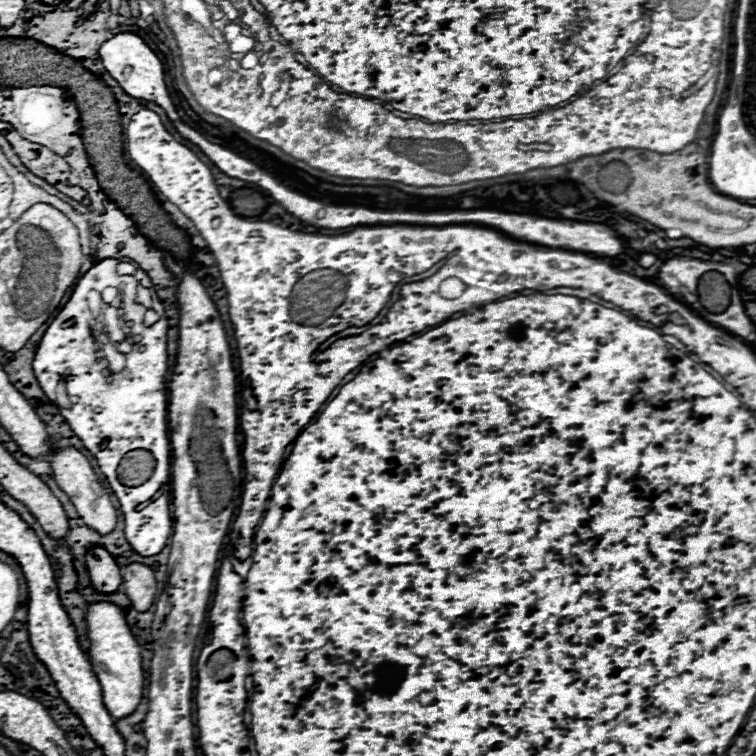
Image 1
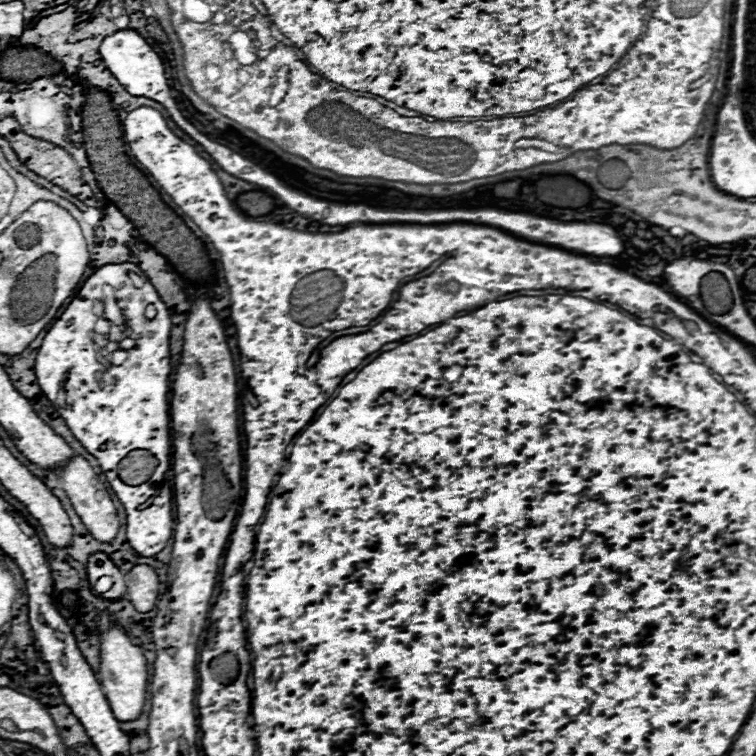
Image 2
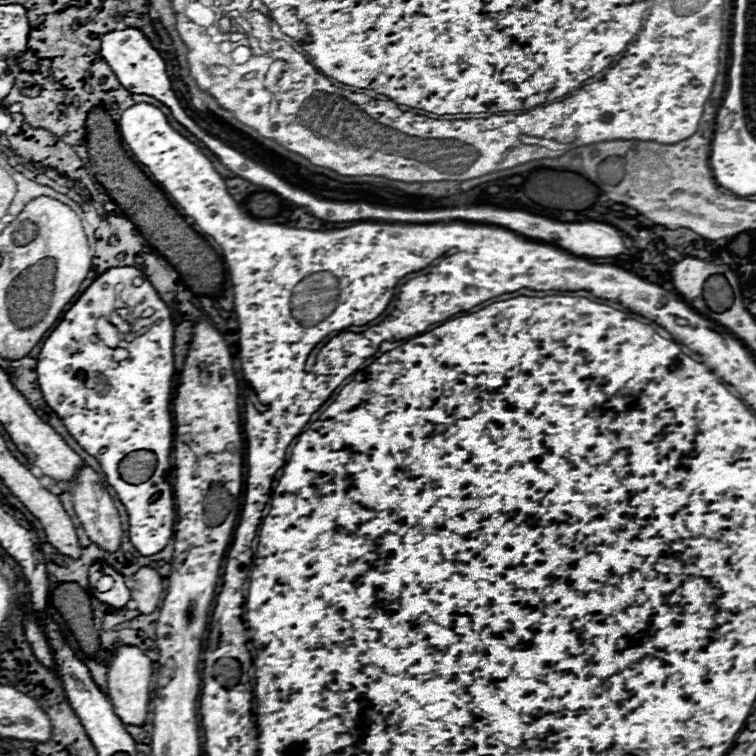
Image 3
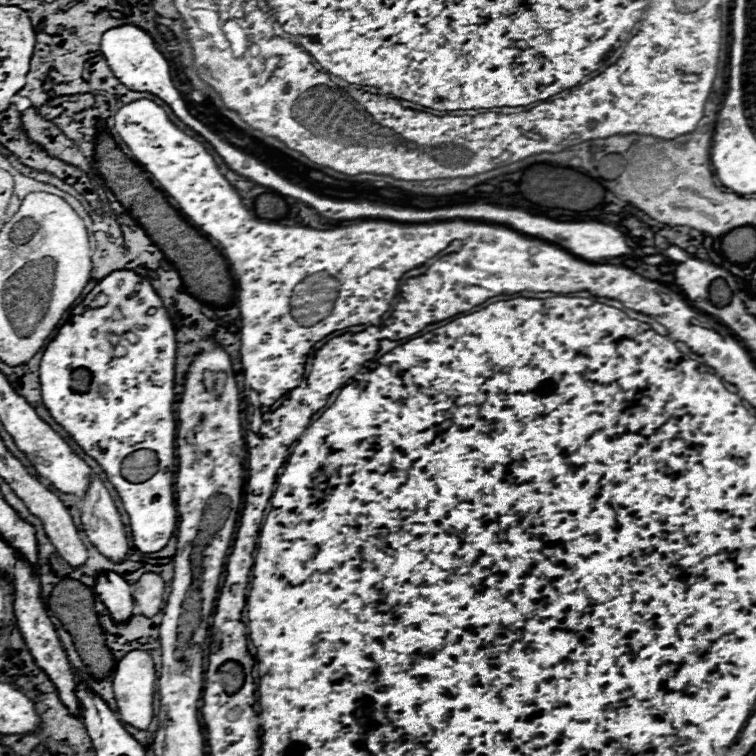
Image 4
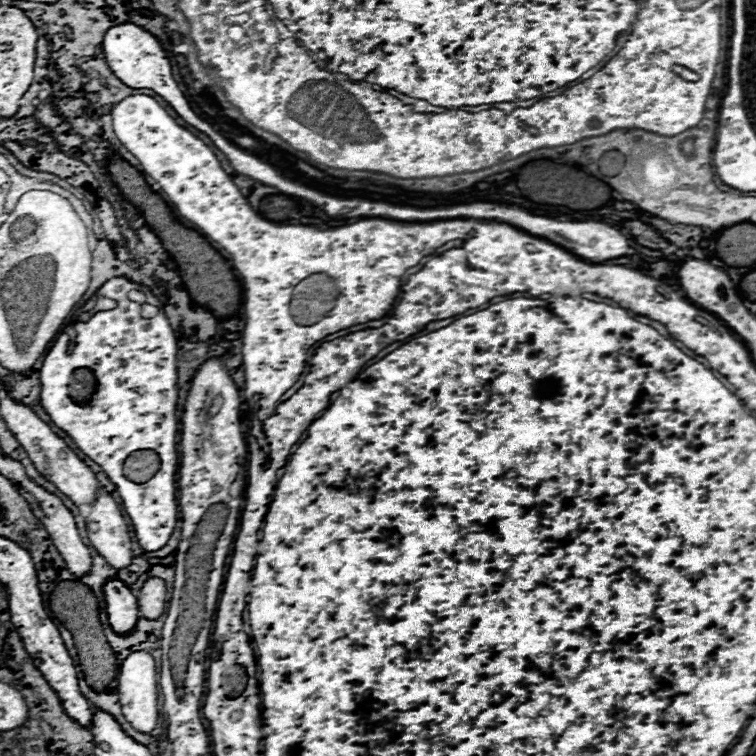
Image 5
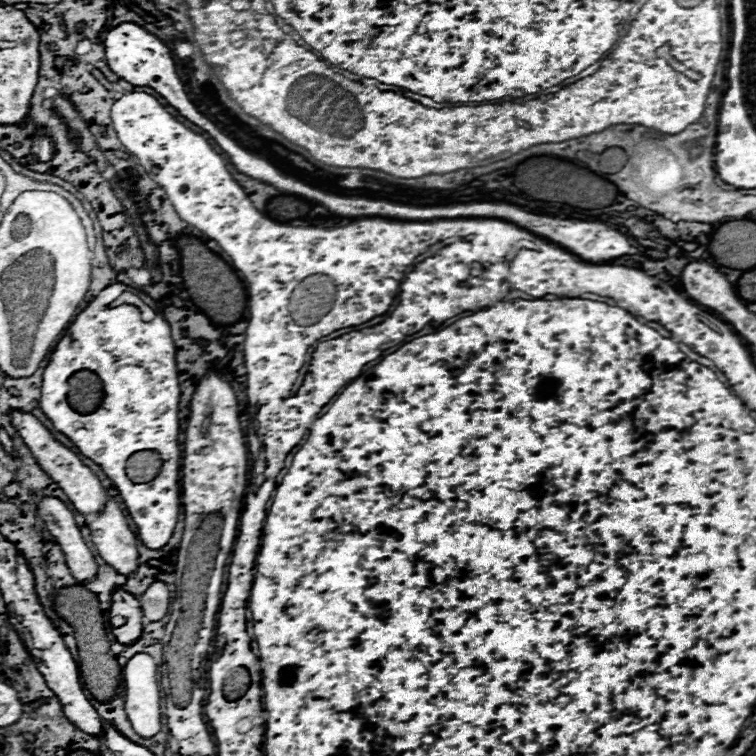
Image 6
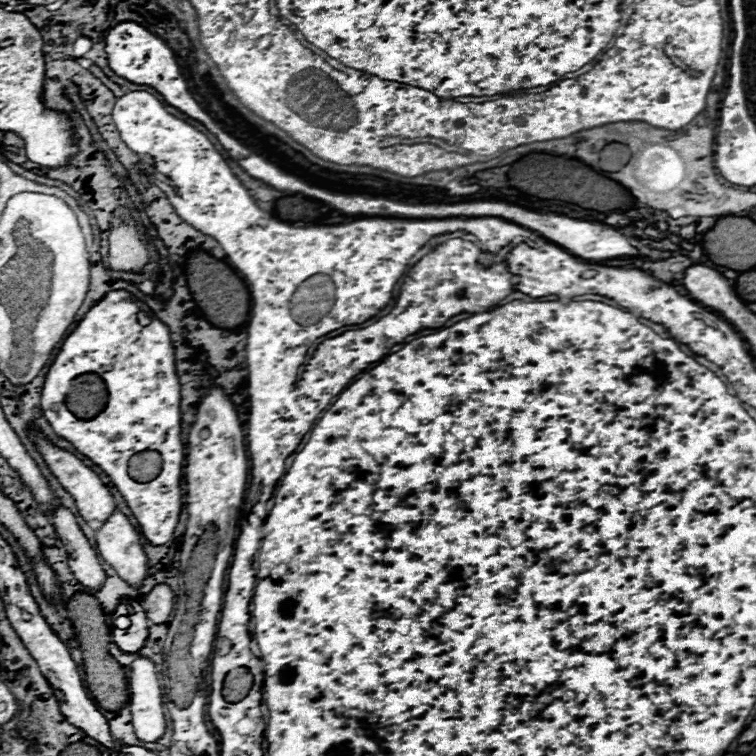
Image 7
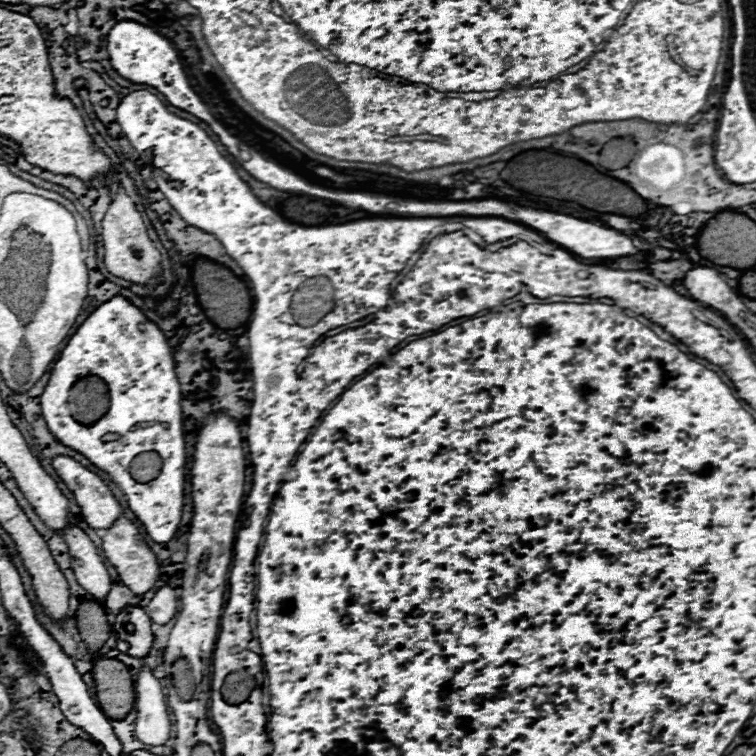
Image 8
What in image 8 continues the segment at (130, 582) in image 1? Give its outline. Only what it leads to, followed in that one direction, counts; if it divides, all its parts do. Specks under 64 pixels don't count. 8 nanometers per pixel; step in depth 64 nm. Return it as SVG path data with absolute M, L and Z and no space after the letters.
M170 586L158 588L152 602L144 610L154 624L164 626L166 622L170 622L174 618L176 610L178 610L178 596Z

